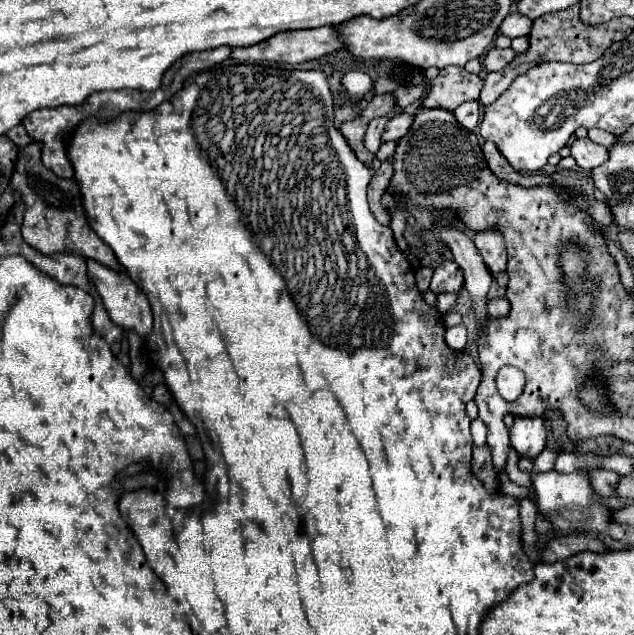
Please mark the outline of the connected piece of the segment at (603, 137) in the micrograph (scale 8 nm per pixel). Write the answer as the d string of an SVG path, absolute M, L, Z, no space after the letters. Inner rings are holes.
M596 128L588 130L588 138L590 138L592 142L596 142L596 144L606 146L606 148L610 148L610 146L614 144L614 140L616 140L614 134L610 134L610 132L606 132L606 130L596 130Z

